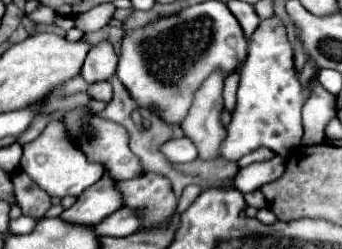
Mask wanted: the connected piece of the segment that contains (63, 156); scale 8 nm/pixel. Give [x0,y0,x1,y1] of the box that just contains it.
[19,122,103,196]

